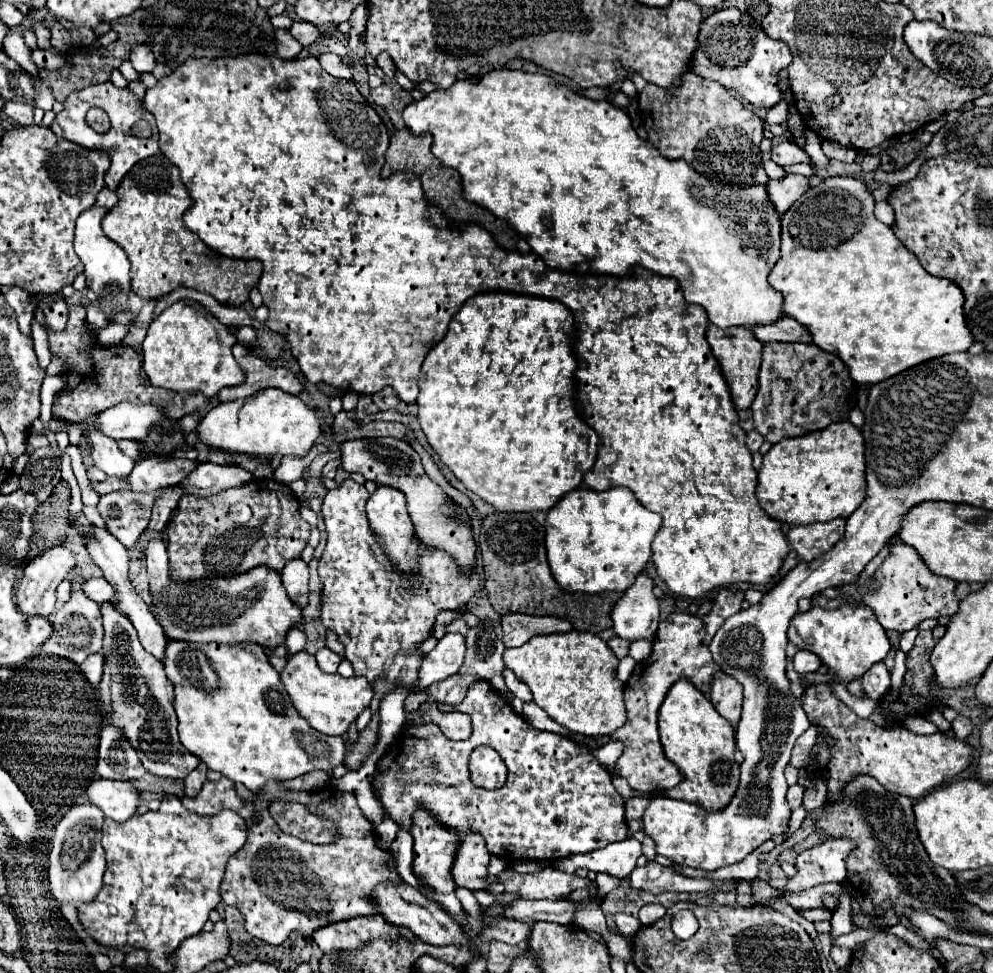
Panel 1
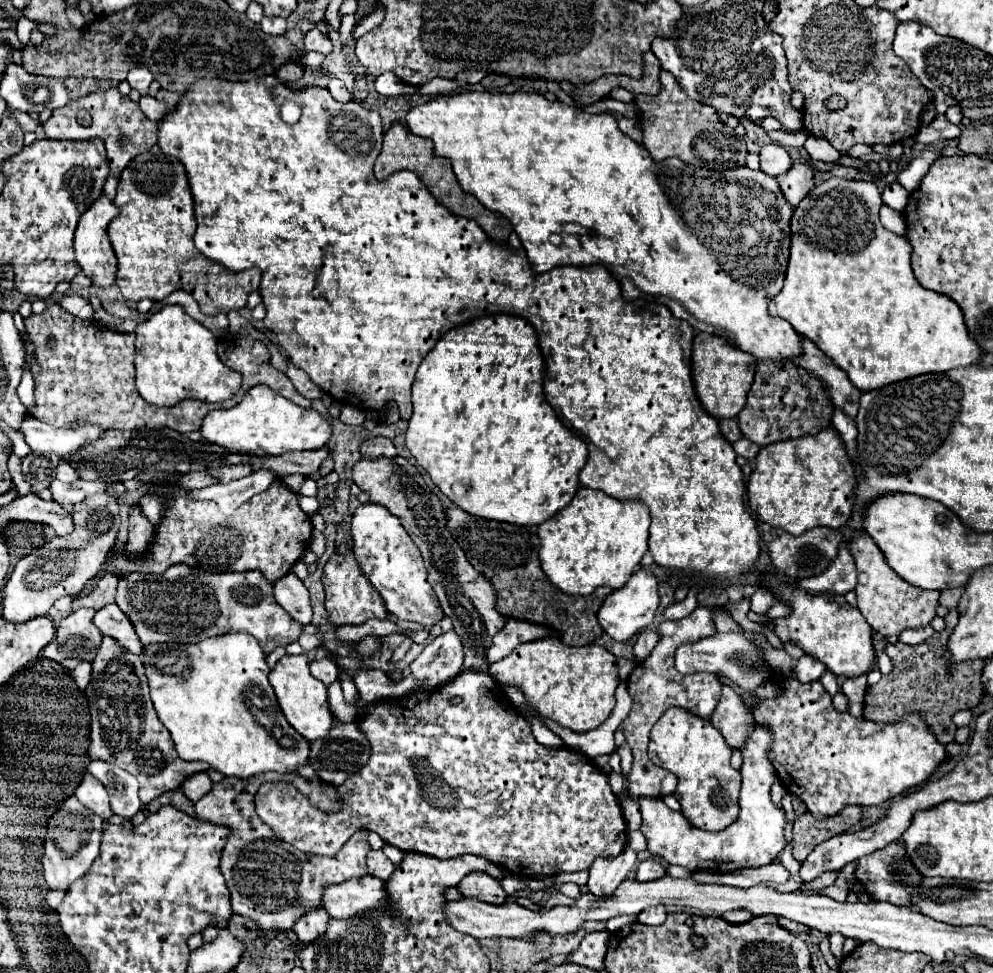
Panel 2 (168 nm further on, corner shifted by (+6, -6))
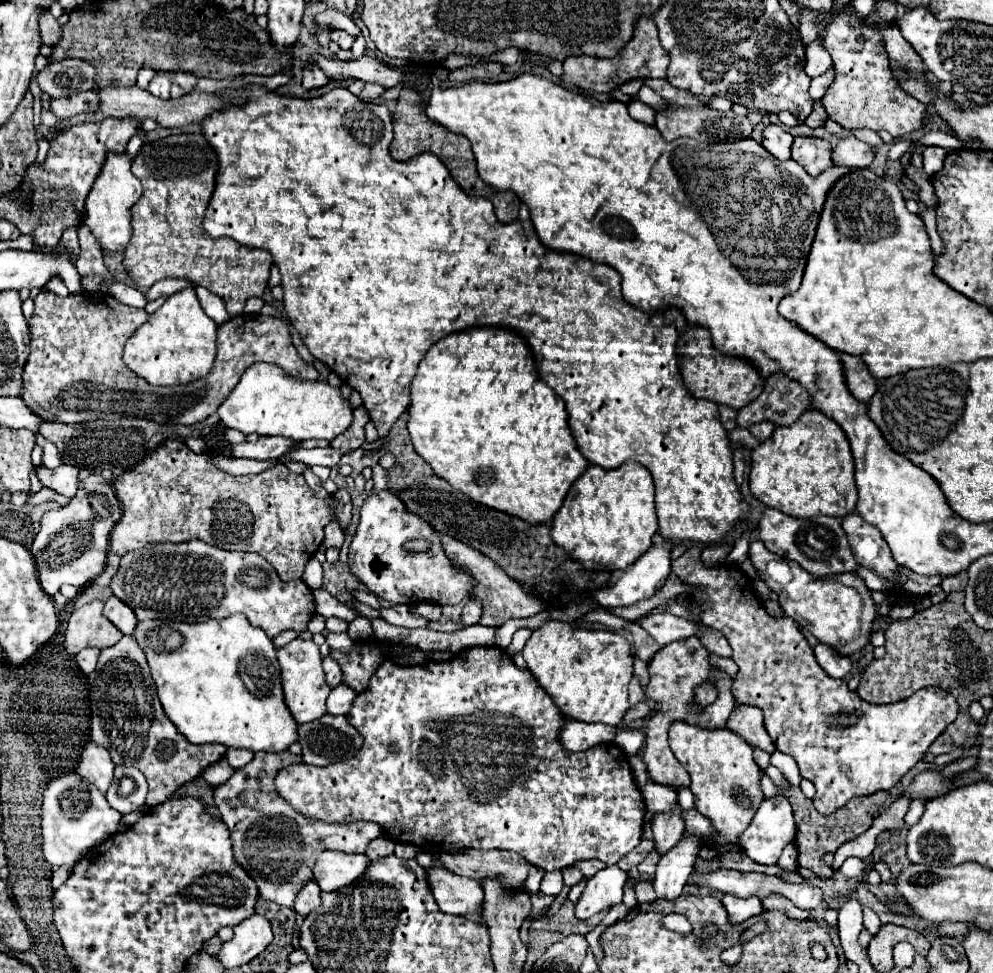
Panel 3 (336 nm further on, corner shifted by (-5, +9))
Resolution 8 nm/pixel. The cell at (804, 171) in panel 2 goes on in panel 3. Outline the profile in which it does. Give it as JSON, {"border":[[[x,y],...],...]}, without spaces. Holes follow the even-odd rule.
{"border":[[[797,136],[793,142],[793,156],[811,176],[819,176],[827,168],[833,166],[831,162],[831,144],[821,138],[813,136]]]}

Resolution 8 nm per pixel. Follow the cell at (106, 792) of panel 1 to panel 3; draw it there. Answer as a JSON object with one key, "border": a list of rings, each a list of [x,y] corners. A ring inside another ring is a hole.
{"border":[[[89,740],[81,748],[75,772],[79,776],[87,778],[91,784],[95,784],[101,792],[107,792],[107,788],[111,786],[111,780],[113,780],[113,768],[115,766],[109,758],[109,752],[103,746]]]}

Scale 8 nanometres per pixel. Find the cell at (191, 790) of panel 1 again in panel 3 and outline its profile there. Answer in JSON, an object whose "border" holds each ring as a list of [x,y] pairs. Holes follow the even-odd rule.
{"border":[[[223,758],[223,760],[219,760],[217,764],[211,764],[201,776],[203,776],[211,786],[219,786],[219,784],[227,782],[227,780],[233,776],[233,772],[235,772],[235,768],[231,768],[229,762]]]}

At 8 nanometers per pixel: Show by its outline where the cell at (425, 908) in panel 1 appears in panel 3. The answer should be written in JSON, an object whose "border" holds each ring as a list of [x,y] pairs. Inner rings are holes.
{"border":[[[323,852],[315,862],[313,880],[321,890],[339,890],[355,882],[367,868],[369,858],[365,854],[359,856],[343,856],[343,852]]]}

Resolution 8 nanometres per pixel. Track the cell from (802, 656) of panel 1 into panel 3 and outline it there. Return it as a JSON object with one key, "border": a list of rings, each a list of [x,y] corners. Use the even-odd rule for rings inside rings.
{"border":[[[817,644],[815,646],[815,658],[819,662],[819,666],[833,678],[845,678],[851,672],[851,658],[849,656],[841,656],[837,654],[831,646],[827,644]]]}

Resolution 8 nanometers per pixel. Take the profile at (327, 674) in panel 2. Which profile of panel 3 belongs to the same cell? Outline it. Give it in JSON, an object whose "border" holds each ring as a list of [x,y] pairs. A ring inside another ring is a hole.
{"border":[[[327,656],[327,658],[323,658],[323,670],[325,670],[325,682],[331,688],[337,688],[341,684],[341,668],[339,668],[339,664],[331,656]]]}

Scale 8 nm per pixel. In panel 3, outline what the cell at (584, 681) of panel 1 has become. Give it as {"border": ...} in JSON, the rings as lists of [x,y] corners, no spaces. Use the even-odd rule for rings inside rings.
{"border":[[[547,622],[531,634],[521,654],[531,674],[565,716],[617,726],[629,710],[627,684],[633,676],[633,656],[631,644],[619,632],[585,630],[565,622]]]}

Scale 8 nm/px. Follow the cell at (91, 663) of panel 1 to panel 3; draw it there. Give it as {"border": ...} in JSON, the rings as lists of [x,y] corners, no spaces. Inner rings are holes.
{"border":[[[85,648],[75,656],[75,662],[77,662],[77,666],[81,668],[83,674],[89,674],[97,666],[97,656],[99,656],[97,648]]]}

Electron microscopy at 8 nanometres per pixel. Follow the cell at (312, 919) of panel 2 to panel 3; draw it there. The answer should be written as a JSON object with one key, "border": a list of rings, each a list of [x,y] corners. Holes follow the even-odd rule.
{"border":[[[311,880],[311,884],[301,888],[293,910],[299,912],[301,916],[307,916],[311,910],[315,910],[321,904],[321,896],[319,894],[321,894],[321,888],[315,884],[315,880]]]}

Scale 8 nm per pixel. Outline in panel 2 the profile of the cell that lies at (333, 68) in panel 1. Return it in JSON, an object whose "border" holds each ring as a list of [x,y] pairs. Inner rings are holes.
{"border":[[[330,79],[330,83],[328,83],[328,87],[326,87],[328,91],[330,91],[330,95],[336,99],[336,101],[350,101],[352,99],[352,95],[350,95],[350,91],[346,89],[346,85],[344,85],[344,81],[340,81],[340,79]]]}

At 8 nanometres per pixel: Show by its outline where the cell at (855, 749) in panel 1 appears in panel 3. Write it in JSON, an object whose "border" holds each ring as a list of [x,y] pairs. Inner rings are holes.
{"border":[[[689,548],[683,556],[679,556],[675,562],[673,562],[673,572],[685,582],[685,584],[691,584],[695,586],[695,592],[691,594],[691,602],[695,604],[703,604],[703,612],[701,612],[701,622],[711,626],[711,628],[717,628],[719,632],[723,632],[723,636],[727,638],[733,654],[733,662],[739,666],[739,672],[737,676],[733,678],[733,684],[731,684],[731,694],[735,698],[737,704],[747,704],[747,706],[757,706],[763,710],[763,720],[765,720],[765,728],[769,732],[769,736],[773,738],[775,746],[779,752],[783,754],[789,754],[797,760],[799,764],[799,770],[801,770],[801,776],[811,780],[817,788],[817,794],[813,798],[815,802],[815,808],[821,812],[821,814],[833,814],[835,810],[843,808],[851,798],[855,796],[869,796],[869,794],[875,794],[879,790],[891,790],[921,758],[923,754],[927,752],[927,748],[933,744],[933,740],[943,732],[956,719],[959,711],[959,705],[955,702],[955,698],[943,690],[943,688],[923,688],[923,690],[917,690],[911,698],[907,700],[901,700],[901,702],[895,702],[895,704],[883,704],[883,706],[875,706],[875,704],[867,704],[865,700],[861,700],[857,696],[857,692],[851,692],[847,688],[847,682],[845,680],[837,680],[837,678],[831,678],[827,676],[827,672],[823,672],[823,668],[817,664],[815,656],[813,656],[813,648],[809,646],[809,642],[805,640],[805,636],[801,634],[799,626],[795,620],[791,620],[789,616],[769,616],[763,608],[763,602],[755,596],[753,592],[753,584],[751,584],[751,578],[747,574],[743,574],[739,568],[727,568],[727,566],[711,566],[707,568],[703,562],[701,562],[701,548]]]}

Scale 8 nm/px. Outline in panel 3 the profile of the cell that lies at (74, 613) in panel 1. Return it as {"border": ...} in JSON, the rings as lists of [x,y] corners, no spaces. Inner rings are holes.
{"border":[[[93,600],[91,604],[85,604],[71,614],[63,644],[67,654],[75,656],[87,646],[103,650],[117,644],[123,638],[123,634],[101,614],[101,610],[103,602]]]}

